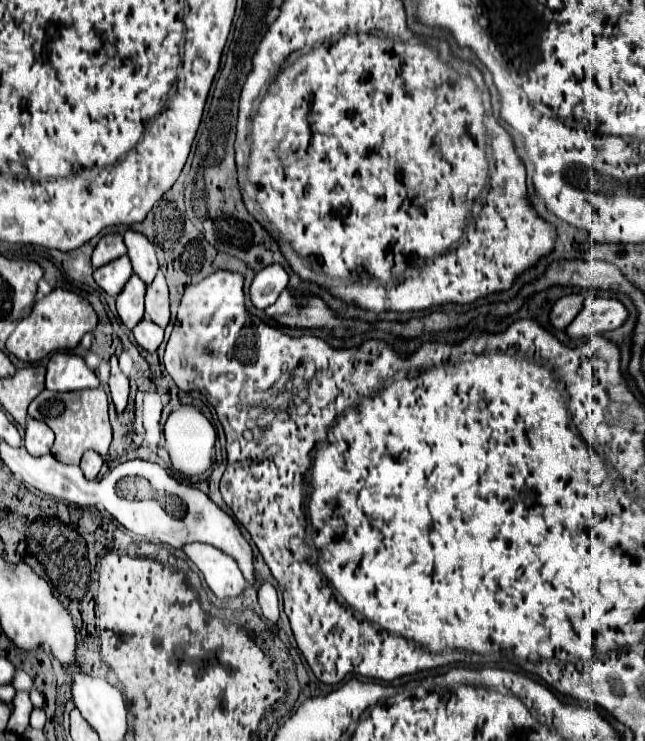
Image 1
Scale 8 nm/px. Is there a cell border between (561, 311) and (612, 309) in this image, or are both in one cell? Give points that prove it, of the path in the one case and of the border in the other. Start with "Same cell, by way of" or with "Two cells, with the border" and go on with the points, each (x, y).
Two cells, with the border (565, 330), (578, 317), (578, 314), (582, 311), (586, 294)

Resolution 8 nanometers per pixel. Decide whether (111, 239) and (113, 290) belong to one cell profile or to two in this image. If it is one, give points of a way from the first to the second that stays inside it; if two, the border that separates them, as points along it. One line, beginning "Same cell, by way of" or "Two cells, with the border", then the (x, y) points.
Two cells, with the border (94, 271), (100, 269), (102, 266), (108, 265), (110, 262), (116, 261), (118, 258), (127, 255)

